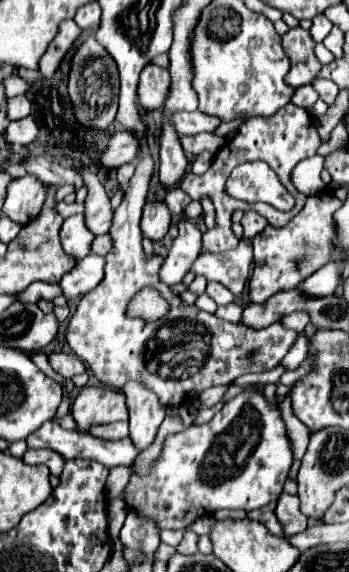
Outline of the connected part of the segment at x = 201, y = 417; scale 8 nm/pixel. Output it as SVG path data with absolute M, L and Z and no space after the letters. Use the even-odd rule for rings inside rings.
M219 402L214 407L198 411L198 415L196 415L194 424L200 425L202 423L206 423L206 422L210 421L210 419L212 419L212 417L214 417L216 412L219 411L220 409L222 409L223 406L224 406L224 403Z

